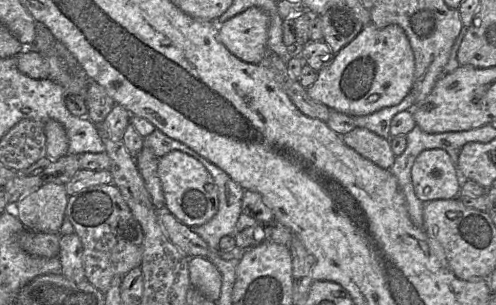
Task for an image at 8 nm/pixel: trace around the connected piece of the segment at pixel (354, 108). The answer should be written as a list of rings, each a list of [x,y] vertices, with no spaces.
[[[371,22],[363,26],[360,33],[335,54],[332,63],[318,72],[315,83],[306,90],[311,99],[326,105],[331,110],[352,117],[364,116],[399,104],[411,92],[414,72],[414,54],[404,30],[398,25],[379,29]]]

